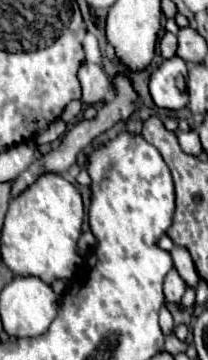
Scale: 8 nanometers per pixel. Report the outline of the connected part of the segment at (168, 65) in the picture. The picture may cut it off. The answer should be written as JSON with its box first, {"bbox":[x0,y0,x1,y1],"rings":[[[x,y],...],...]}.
{"bbox":[150,56,188,110],"rings":[[[180,56],[164,60],[150,76],[150,94],[158,108],[180,110],[188,104],[186,64]]]}

